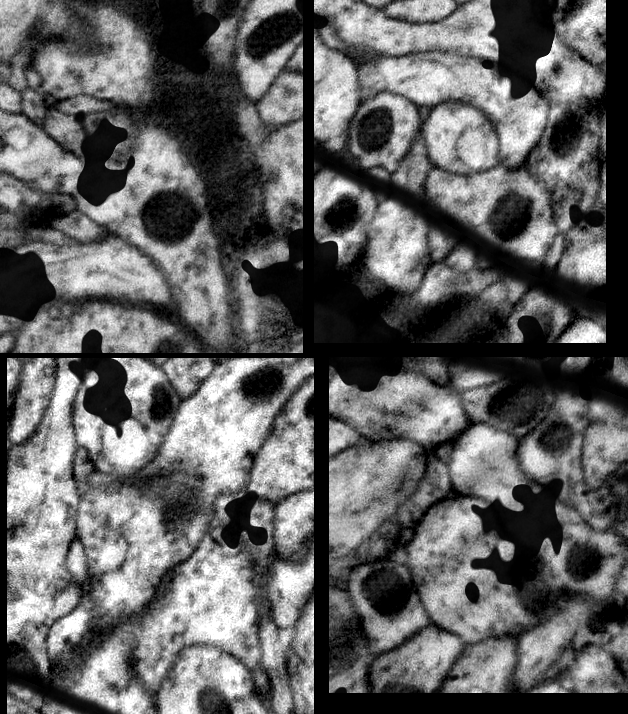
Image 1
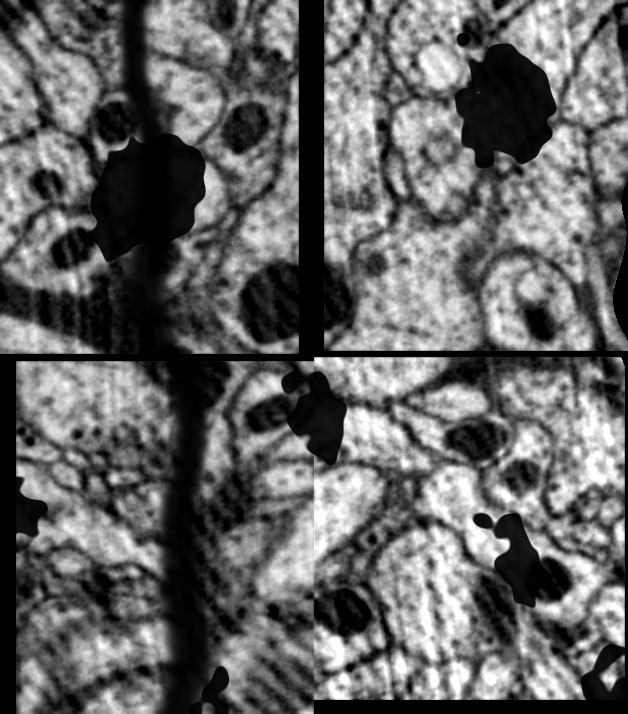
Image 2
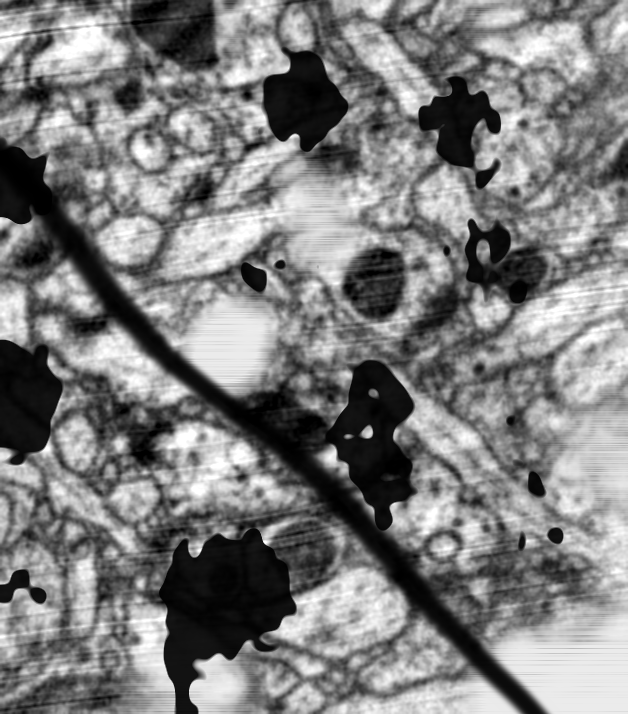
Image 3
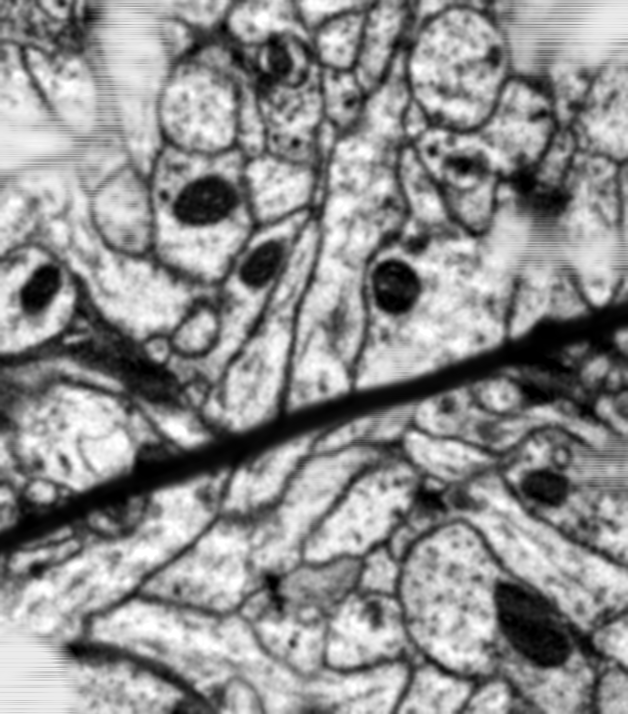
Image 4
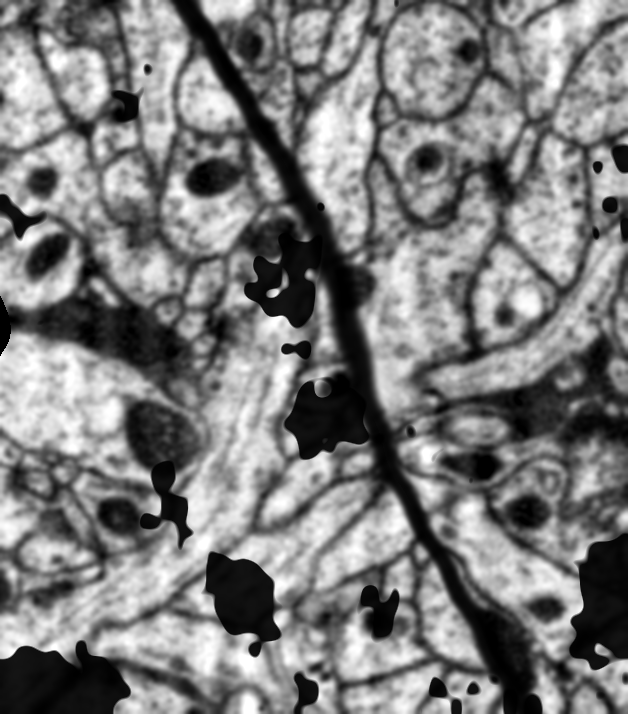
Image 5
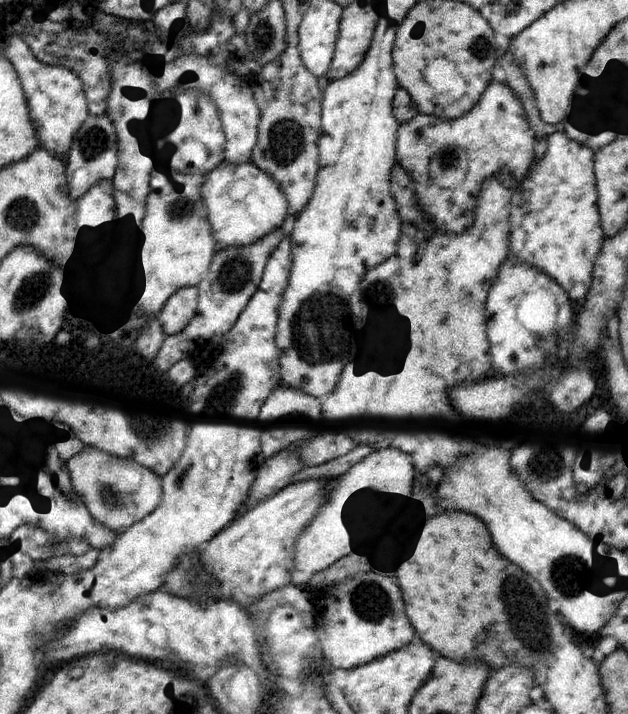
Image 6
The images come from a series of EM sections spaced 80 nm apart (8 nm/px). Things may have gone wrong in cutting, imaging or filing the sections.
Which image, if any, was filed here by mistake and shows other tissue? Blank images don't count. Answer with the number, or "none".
3

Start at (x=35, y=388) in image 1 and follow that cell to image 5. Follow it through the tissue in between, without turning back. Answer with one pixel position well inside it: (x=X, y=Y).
(x=352, y=22)

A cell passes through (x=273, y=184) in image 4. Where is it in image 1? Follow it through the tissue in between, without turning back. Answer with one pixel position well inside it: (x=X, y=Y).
(x=497, y=211)

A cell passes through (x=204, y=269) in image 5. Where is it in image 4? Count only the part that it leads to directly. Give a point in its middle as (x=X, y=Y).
(x=197, y=335)

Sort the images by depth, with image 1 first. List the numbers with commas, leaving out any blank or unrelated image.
1, 2, 6, 5, 4

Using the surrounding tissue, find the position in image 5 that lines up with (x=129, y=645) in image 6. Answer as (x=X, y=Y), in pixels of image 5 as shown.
(x=136, y=656)

